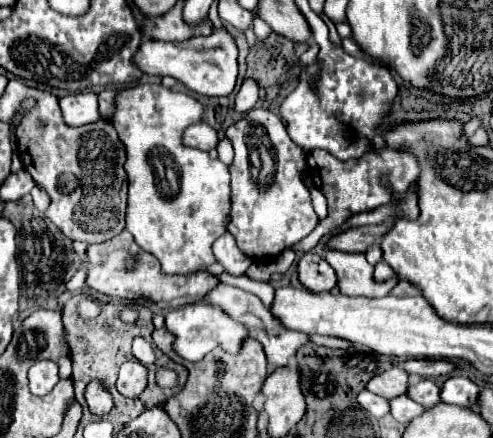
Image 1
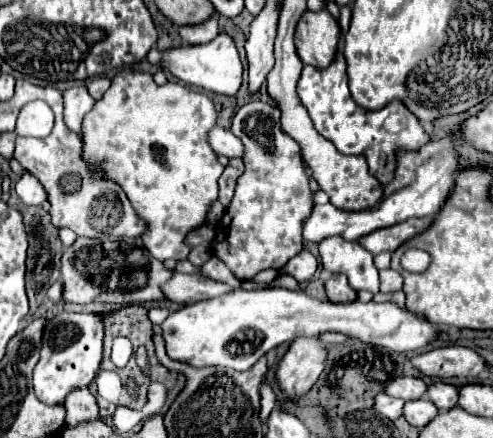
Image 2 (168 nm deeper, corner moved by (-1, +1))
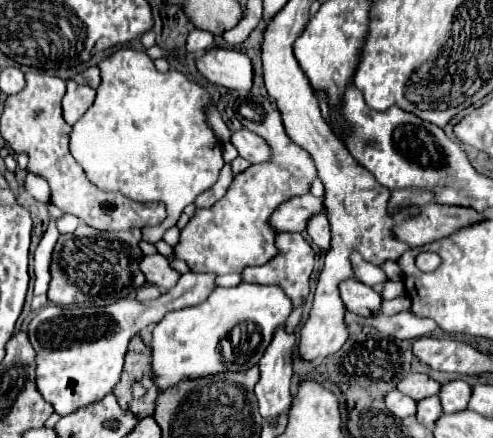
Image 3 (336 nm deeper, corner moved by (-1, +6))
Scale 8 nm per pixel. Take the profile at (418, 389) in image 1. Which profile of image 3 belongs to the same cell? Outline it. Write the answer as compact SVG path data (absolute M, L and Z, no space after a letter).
M450 381L442 385L438 397L440 397L444 413L456 413L466 409L470 393L472 393L472 387L466 381Z

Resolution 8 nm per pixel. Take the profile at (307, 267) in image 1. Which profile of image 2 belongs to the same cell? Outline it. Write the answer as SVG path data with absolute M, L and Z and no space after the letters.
M332 274L332 278L326 282L326 294L330 302L354 302L358 298L358 292L350 288L346 276L342 274Z

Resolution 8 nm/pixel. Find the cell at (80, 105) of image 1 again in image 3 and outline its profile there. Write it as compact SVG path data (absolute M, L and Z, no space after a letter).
M68 81L66 85L66 95L62 99L62 115L66 119L68 125L74 125L84 113L86 109L94 103L96 91L88 85L78 85L76 81Z

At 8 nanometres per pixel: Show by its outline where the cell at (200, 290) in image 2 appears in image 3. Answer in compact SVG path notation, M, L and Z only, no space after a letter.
M156 253L156 255L144 255L144 259L140 263L140 269L146 275L146 281L150 285L160 287L162 291L172 289L178 283L178 277L180 277L180 273L176 269L172 269L168 265L168 259L162 257L160 253Z

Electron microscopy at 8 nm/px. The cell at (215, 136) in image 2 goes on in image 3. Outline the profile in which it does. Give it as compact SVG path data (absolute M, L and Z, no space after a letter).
M248 129L232 131L230 143L238 149L238 155L250 163L262 163L270 157L270 147L264 143L264 139Z

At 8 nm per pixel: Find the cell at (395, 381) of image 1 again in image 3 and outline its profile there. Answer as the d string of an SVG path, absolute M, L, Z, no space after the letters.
M410 373L406 375L400 383L398 383L398 391L402 391L404 395L412 397L414 401L420 401L424 397L432 397L440 391L440 383L430 379L428 375L420 375L420 373Z

